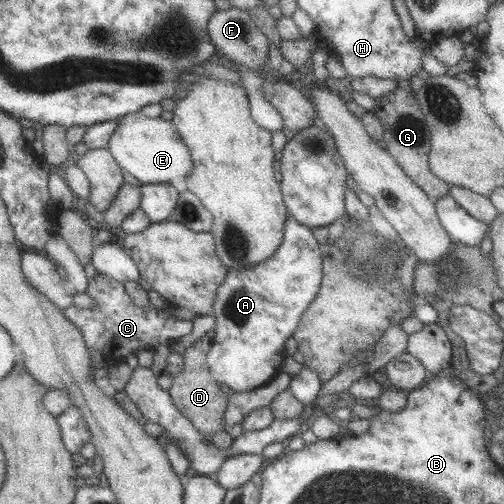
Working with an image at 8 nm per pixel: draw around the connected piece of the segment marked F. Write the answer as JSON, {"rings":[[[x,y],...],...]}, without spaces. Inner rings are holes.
{"rings":[[[236,7],[218,10],[212,14],[208,21],[208,32],[214,46],[234,62],[260,72],[263,64],[268,60],[269,38],[257,27],[248,10]]]}

